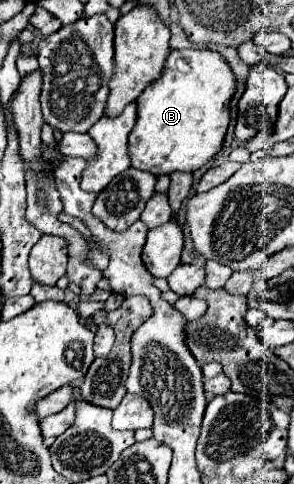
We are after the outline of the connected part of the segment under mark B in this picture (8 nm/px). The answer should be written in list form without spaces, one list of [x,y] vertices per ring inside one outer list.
[[[209,49],[171,51],[163,75],[137,99],[137,123],[129,135],[131,167],[153,175],[171,175],[175,171],[193,173],[203,167],[223,145],[229,125],[229,101],[235,93],[235,77],[227,61]]]

